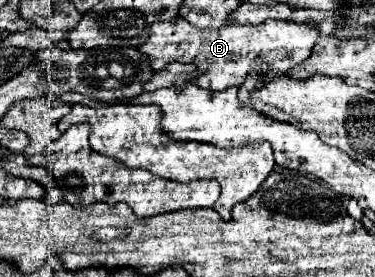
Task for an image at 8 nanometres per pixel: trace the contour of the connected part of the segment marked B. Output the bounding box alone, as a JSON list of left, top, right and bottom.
[141,16,319,90]

